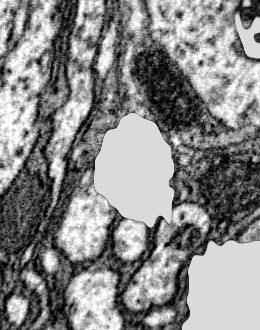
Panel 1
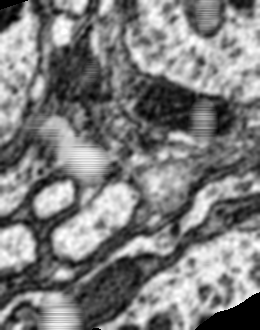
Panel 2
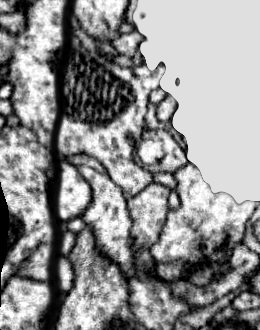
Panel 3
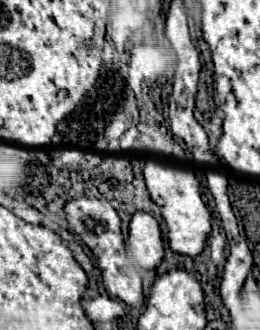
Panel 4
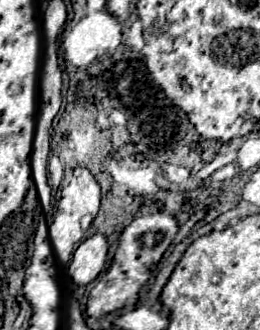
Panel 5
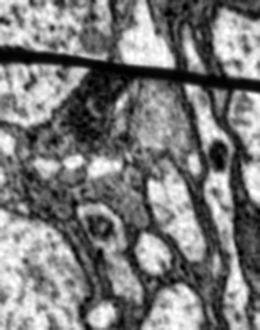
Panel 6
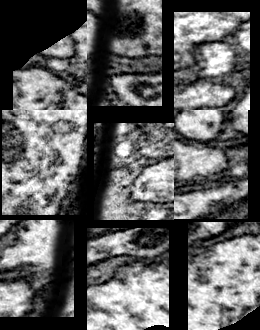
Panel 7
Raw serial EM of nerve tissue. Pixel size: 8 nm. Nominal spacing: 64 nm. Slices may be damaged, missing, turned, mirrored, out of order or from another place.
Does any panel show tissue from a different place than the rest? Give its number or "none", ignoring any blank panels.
3

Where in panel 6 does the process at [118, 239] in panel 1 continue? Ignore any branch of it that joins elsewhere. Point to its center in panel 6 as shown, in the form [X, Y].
[154, 257]

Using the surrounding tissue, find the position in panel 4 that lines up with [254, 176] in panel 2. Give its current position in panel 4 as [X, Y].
[176, 71]

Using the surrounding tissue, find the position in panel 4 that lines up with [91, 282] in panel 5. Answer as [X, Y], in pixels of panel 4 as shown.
[142, 270]

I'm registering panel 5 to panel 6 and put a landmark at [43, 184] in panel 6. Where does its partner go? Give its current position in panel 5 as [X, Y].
[203, 197]

